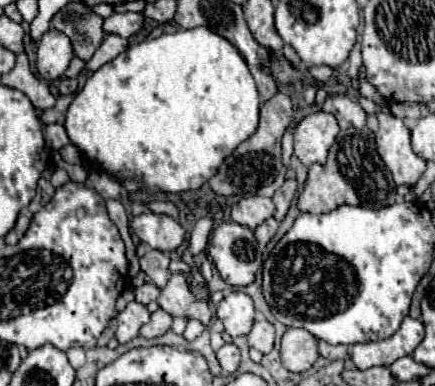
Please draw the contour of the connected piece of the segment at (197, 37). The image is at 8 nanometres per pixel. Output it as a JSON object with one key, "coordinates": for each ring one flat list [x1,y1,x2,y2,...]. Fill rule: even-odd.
{"coordinates":[[206,27,146,39,90,75,66,111,70,141,108,173,140,179,150,191,180,193,202,187,224,157,246,141,258,125,258,91,238,49]]}

